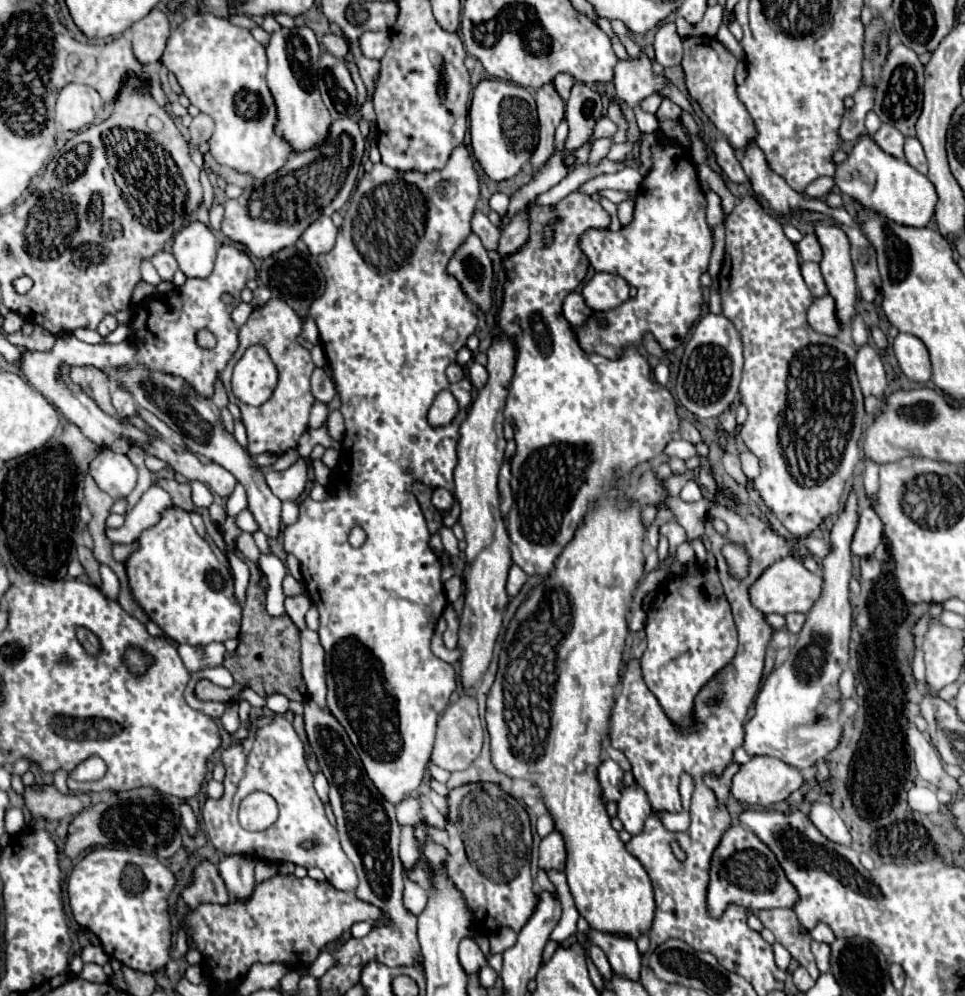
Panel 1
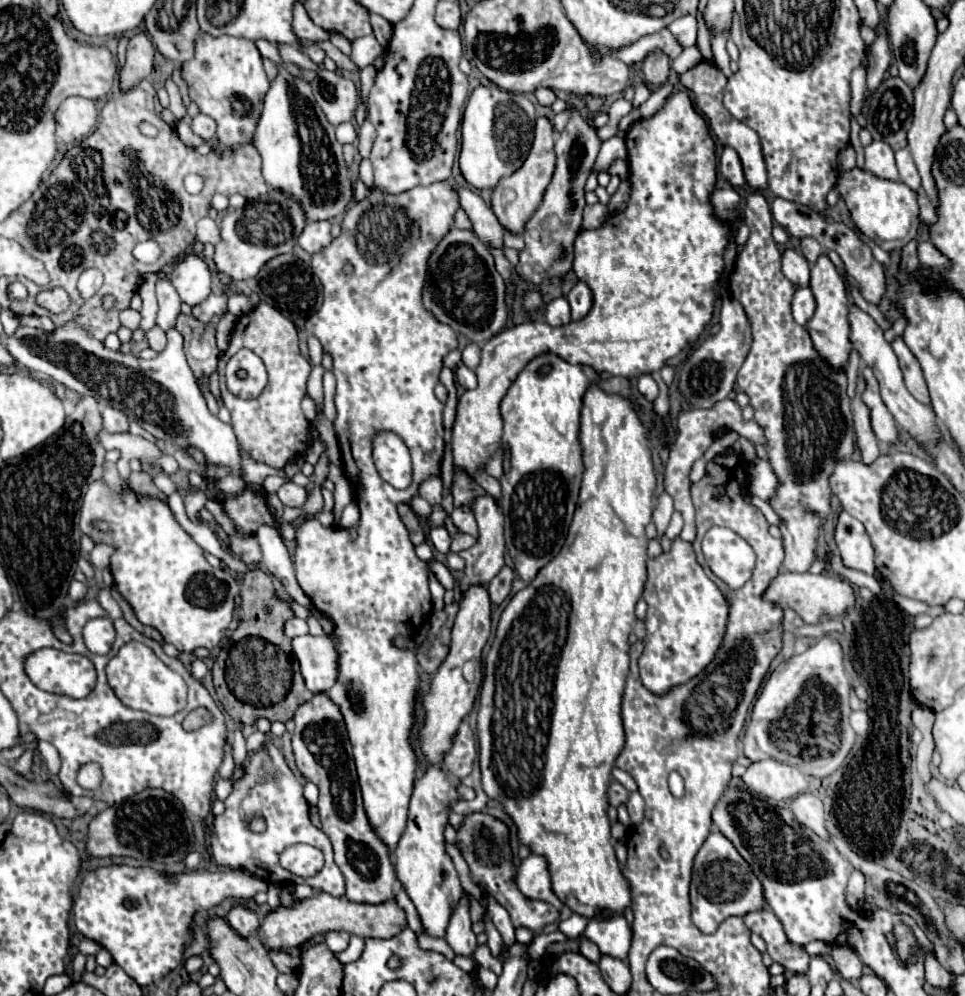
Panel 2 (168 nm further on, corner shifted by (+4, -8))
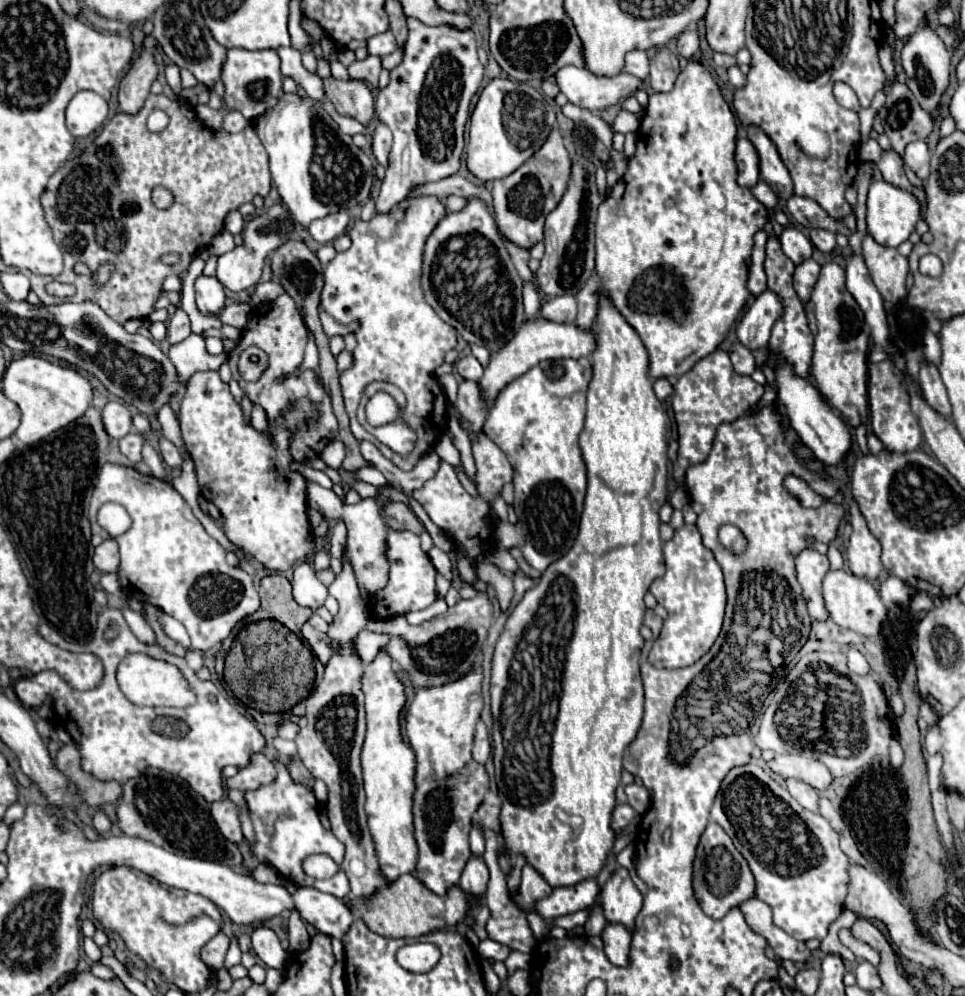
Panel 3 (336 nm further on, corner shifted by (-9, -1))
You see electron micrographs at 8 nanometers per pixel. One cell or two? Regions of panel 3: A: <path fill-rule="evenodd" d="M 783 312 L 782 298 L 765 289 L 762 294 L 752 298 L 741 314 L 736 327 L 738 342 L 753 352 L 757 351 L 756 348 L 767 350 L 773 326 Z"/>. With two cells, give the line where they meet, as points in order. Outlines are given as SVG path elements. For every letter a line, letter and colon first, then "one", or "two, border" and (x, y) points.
A: one

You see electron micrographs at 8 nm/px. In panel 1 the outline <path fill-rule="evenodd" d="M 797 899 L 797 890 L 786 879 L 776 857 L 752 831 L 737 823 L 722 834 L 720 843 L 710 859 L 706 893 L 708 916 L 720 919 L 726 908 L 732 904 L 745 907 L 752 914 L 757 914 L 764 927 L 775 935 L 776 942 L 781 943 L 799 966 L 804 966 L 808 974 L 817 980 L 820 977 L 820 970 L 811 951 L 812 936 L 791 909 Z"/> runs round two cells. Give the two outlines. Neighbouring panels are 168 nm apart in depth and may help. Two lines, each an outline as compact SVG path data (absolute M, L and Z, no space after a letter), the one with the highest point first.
M739 823L722 834L710 859L709 883L706 893L708 916L720 919L726 908L738 905L752 914L762 909L791 908L798 899L797 890L786 879L772 851Z
M791 908L762 909L757 911L757 917L766 929L772 931L776 942L781 943L799 966L804 966L808 974L817 980L820 977L820 970L816 966L811 951L813 939L798 921L794 910Z

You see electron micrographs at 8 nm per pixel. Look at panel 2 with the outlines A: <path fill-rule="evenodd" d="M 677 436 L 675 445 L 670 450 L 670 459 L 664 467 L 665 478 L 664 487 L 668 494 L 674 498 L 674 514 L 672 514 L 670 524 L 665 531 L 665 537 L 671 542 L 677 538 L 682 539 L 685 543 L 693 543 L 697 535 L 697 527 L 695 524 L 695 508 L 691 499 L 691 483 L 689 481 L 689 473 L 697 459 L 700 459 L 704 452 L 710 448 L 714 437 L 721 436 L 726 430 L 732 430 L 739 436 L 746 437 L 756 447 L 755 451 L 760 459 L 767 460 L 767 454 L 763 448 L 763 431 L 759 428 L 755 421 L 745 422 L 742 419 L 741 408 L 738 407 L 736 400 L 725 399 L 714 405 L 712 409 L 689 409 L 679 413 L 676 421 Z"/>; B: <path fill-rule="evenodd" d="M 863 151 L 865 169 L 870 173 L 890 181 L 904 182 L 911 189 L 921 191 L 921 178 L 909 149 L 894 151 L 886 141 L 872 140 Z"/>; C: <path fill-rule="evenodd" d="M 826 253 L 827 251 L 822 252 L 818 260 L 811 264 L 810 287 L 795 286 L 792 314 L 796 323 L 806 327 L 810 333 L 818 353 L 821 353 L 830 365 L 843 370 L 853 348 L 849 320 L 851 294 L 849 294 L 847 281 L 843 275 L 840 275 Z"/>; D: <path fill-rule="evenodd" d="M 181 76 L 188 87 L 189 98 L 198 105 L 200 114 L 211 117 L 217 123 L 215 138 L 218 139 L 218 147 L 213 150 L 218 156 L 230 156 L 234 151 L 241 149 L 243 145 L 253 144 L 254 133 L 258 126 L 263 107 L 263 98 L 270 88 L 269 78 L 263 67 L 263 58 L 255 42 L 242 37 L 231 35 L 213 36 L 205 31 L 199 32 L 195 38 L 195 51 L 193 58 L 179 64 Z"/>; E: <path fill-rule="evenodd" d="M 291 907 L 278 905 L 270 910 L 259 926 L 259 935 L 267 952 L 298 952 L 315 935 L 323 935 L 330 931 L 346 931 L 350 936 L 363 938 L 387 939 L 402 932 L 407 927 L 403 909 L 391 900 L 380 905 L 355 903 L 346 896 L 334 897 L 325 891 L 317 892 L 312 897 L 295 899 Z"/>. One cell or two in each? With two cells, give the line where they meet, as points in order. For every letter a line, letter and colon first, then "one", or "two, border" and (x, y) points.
A: two, border (675, 510), (680, 513), (683, 521), (679, 537)
B: two, border (895, 151), (894, 159), (899, 181)
C: two, border (808, 288), (811, 290), (815, 300), (815, 311), (806, 326)
D: one
E: one

